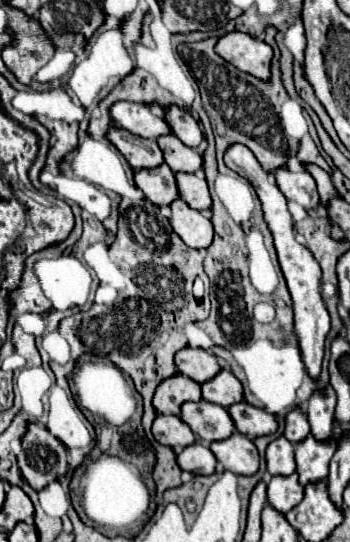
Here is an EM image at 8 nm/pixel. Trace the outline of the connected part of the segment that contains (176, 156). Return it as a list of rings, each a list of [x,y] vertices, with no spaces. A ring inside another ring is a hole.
[[[175,134],[161,136],[157,140],[159,148],[163,150],[165,162],[173,172],[197,172],[203,170],[203,156],[201,152],[185,146]]]

